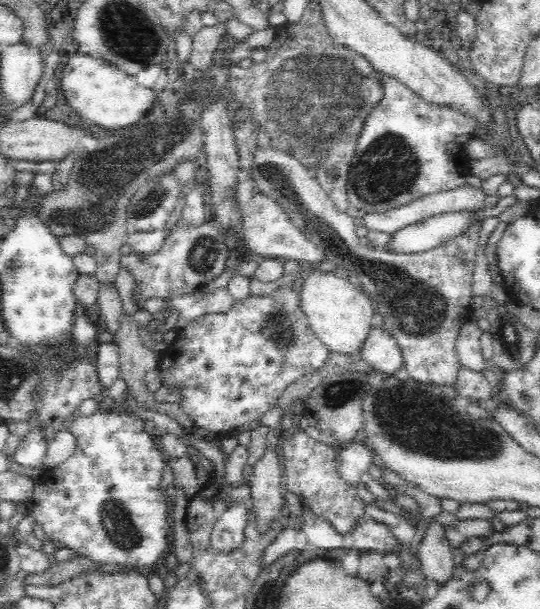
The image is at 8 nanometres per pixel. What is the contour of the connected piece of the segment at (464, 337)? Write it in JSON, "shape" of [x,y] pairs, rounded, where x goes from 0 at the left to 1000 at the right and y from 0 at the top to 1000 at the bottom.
{"shape":[[[872,525],[854,537],[841,571],[848,594],[857,604],[865,603],[885,611],[904,604],[898,599],[902,591],[891,581],[887,568],[887,553],[893,545],[880,525]]]}

